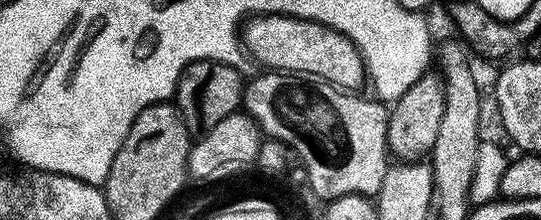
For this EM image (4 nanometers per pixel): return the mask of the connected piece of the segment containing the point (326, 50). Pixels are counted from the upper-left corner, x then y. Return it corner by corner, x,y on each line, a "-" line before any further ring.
258,16
249,19
242,28
242,44
248,47
248,52
260,64
265,64
265,69
275,70
280,74
300,74
305,72
308,78
317,78
319,81
329,83
333,88
339,88
349,94
361,91
360,87
366,84
366,69
364,60
356,44
335,28
328,28
324,24
315,24
313,20
295,20
292,16

